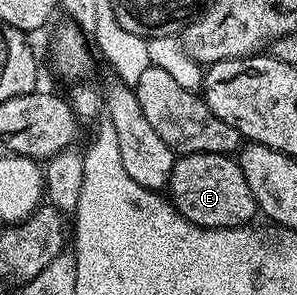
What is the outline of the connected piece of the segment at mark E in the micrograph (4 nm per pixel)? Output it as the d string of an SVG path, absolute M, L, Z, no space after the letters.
M182 154L173 163L173 171L169 177L169 185L167 187L168 197L173 203L173 207L177 209L177 213L185 217L191 224L196 226L206 226L207 228L231 228L232 226L243 226L252 223L253 217L258 217L257 201L255 196L251 194L251 187L247 182L247 176L243 176L241 171L241 163L236 157L227 154Z

